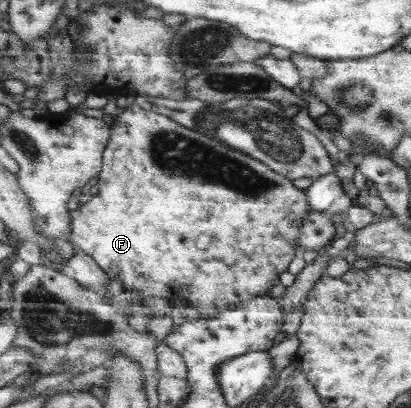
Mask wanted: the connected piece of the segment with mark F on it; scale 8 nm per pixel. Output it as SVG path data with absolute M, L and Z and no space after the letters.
M136 103L124 108L124 111L120 112L111 124L110 138L103 152L102 168L98 177L98 193L88 202L79 204L76 210L69 212L70 245L91 256L96 261L96 265L104 270L111 280L122 281L124 291L138 292L148 297L182 296L192 307L200 311L201 316L214 317L236 303L249 301L258 295L266 295L270 288L274 288L280 282L280 274L286 270L286 266L292 262L296 254L300 226L309 216L306 196L300 192L300 189L294 188L290 184L291 180L288 180L285 175L278 174L278 171L244 151L222 143L220 139L184 127L165 115L157 114L154 110L144 110L136 106Z

